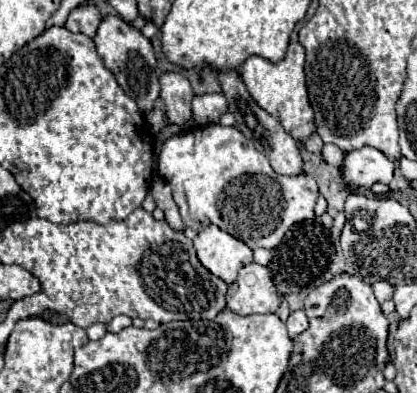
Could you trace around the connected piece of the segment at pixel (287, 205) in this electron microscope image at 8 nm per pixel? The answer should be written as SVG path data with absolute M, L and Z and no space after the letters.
M217 123L195 127L181 135L171 135L161 147L157 165L159 173L173 189L173 199L181 211L183 223L195 231L201 231L209 223L215 223L235 239L241 239L251 249L275 249L283 241L291 225L315 217L315 179L307 173L295 173L295 177L275 173L271 165L267 165L267 157L263 157L237 127L223 127Z

